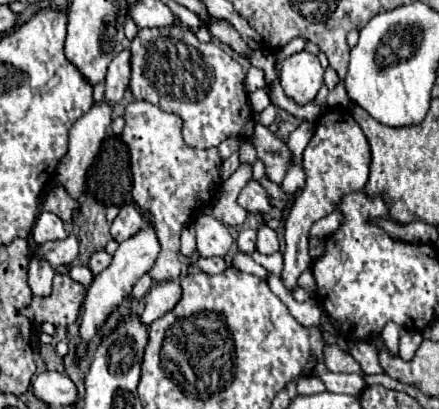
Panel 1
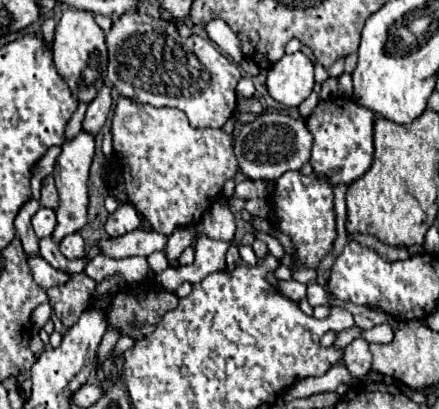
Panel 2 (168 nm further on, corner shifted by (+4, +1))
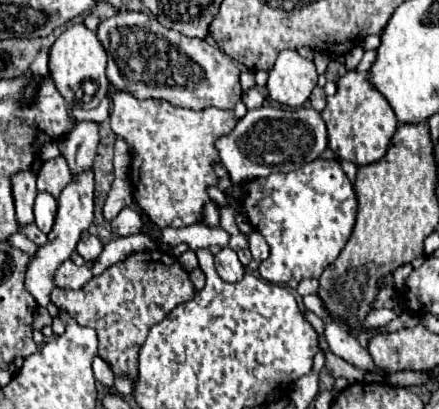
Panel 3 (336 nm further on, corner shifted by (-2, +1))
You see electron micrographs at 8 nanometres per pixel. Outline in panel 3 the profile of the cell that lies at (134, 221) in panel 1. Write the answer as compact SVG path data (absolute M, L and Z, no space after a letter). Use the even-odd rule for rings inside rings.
M132 207L122 209L110 223L112 223L112 233L116 233L118 237L134 235L134 233L138 233L142 229L142 217Z

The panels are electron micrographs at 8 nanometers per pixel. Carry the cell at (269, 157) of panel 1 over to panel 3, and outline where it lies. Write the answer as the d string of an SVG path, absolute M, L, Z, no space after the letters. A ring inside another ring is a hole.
M276 107L252 109L236 123L230 135L218 139L222 167L228 169L234 185L268 177L270 173L296 171L304 167L304 163L318 159L326 147L326 125L320 113L310 107L298 107L294 111Z

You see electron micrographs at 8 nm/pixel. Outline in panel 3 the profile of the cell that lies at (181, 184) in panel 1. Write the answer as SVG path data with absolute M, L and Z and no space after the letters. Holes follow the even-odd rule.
M122 91L112 95L112 103L112 131L134 151L130 179L136 205L158 227L188 227L202 221L204 205L210 201L208 187L216 187L220 181L214 173L214 165L220 165L216 141L232 133L234 113L222 109L192 111L160 99L140 101Z

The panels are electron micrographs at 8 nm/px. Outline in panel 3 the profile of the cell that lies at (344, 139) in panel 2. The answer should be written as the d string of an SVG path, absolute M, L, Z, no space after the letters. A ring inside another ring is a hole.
M348 71L338 81L336 95L328 97L326 109L320 113L328 127L328 147L332 149L334 157L340 161L350 161L358 167L380 161L388 149L394 129L398 127L388 101L380 93L374 93L374 89L370 89L368 79L368 73Z

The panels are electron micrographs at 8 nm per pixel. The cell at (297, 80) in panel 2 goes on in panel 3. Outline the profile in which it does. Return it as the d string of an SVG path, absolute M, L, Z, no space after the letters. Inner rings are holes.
M282 51L268 77L268 93L286 107L302 107L316 87L316 67L298 51Z

